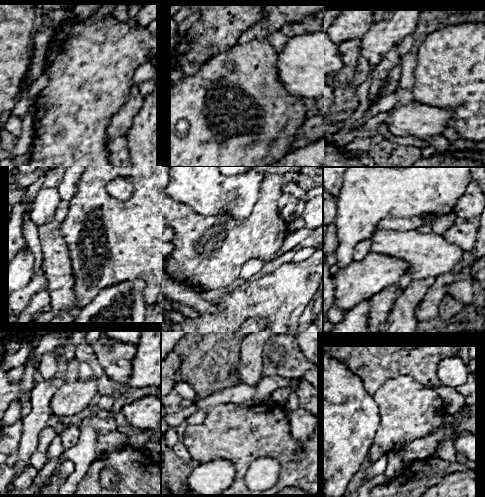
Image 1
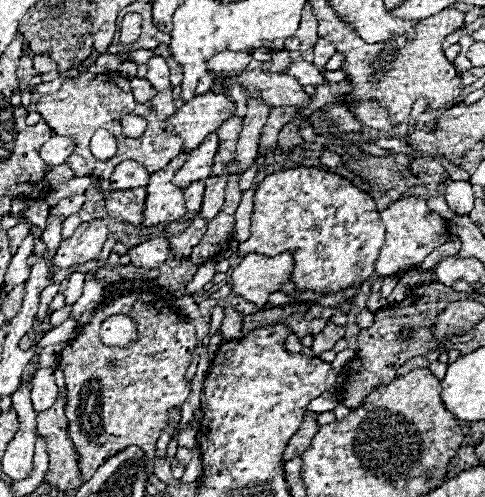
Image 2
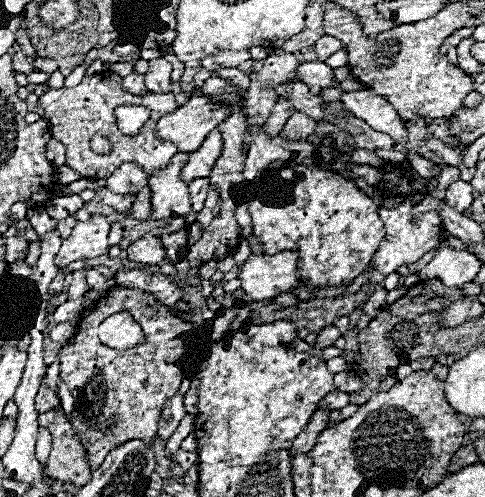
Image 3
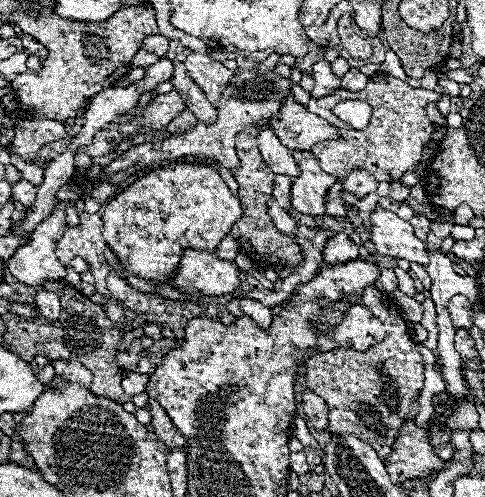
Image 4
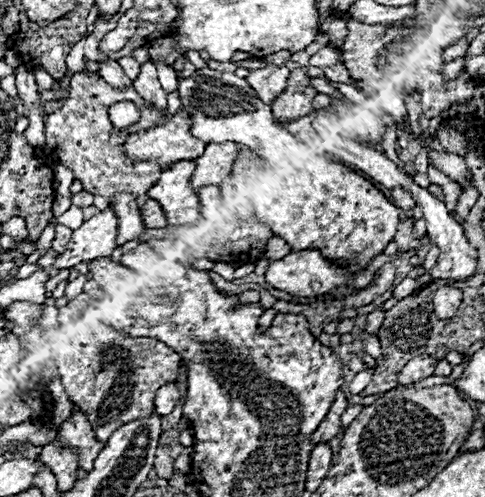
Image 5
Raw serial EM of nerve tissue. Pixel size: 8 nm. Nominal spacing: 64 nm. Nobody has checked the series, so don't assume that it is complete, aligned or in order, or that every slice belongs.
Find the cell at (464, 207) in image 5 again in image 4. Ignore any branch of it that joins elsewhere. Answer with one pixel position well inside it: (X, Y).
(24, 192)

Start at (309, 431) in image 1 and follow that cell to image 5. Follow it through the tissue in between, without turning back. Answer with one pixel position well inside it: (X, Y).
(112, 73)

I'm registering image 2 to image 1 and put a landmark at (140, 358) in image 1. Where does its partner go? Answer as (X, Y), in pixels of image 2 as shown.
(147, 201)

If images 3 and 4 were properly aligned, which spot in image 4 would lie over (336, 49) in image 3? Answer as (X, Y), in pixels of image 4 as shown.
(148, 49)

